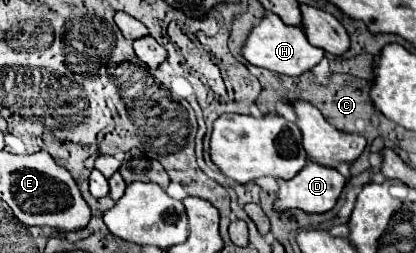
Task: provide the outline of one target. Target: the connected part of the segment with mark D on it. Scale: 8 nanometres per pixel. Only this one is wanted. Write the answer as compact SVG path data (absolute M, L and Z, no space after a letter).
M311 162L295 178L279 182L275 210L327 212L335 206L345 184L347 178L335 168Z

